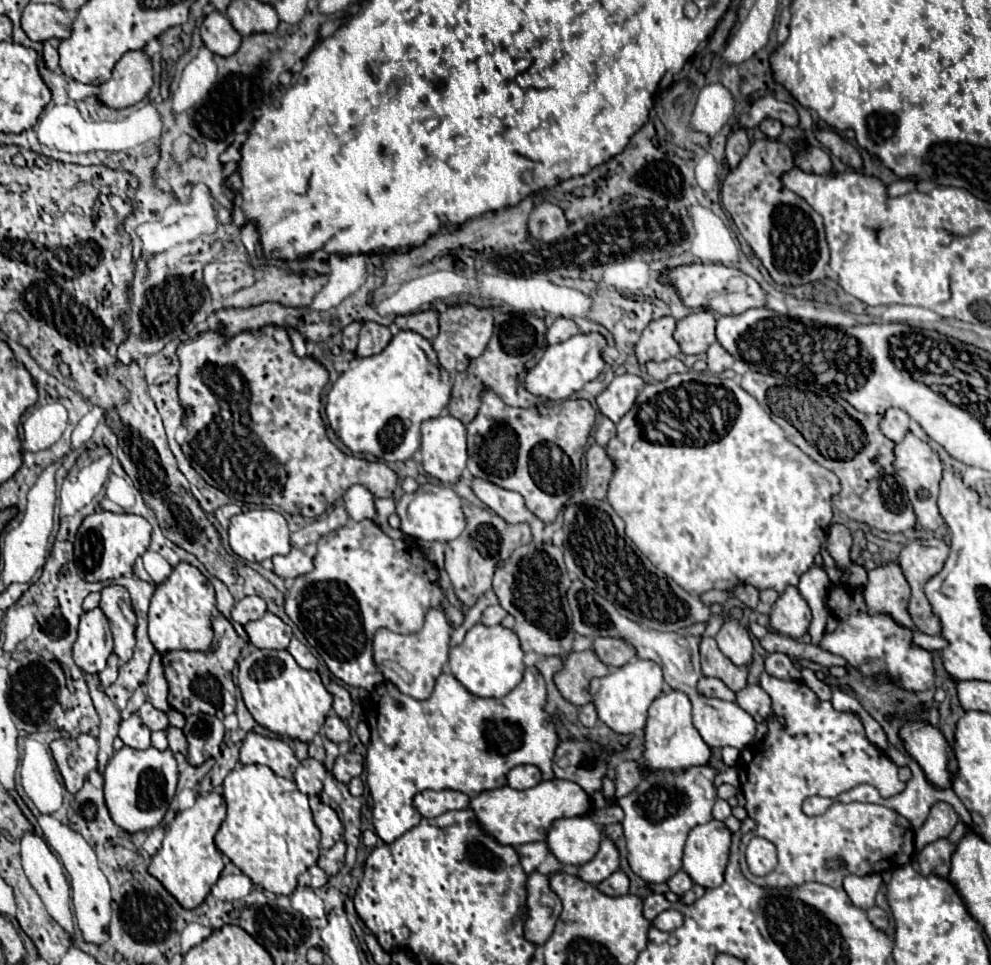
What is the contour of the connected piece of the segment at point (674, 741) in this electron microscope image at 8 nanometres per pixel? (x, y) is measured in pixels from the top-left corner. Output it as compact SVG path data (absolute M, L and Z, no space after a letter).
M670 690L662 694L648 712L648 722L644 728L644 752L640 768L646 772L680 772L694 766L706 766L712 758L710 746L698 736L698 730L692 724L692 706L686 694Z

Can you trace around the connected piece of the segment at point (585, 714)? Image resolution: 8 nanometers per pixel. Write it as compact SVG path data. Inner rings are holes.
M586 704L586 706L582 706L582 708L578 710L578 720L580 720L580 724L584 724L586 728L594 728L596 722L598 722L594 704Z

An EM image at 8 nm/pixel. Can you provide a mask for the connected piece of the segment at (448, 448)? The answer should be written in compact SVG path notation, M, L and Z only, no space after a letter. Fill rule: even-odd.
M438 416L422 424L422 466L440 482L454 484L466 468L466 426L454 416Z

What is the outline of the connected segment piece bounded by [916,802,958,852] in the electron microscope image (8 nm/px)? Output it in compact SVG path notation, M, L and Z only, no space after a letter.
M944 802L934 804L930 808L928 820L916 830L916 852L920 852L930 842L948 838L956 824L958 824L958 814L950 804L944 804Z

